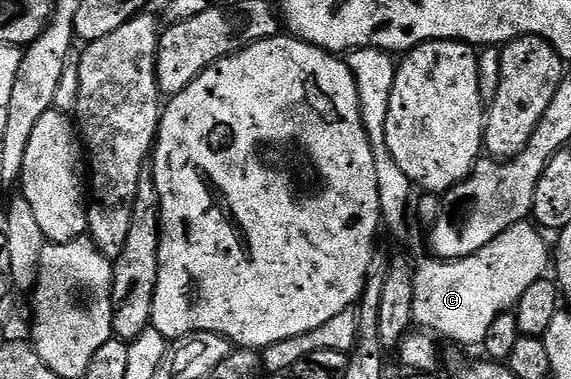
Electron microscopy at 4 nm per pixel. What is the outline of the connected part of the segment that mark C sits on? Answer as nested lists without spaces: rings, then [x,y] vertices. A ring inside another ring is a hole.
[[[528,221],[516,222],[514,226],[507,228],[507,232],[491,240],[487,248],[479,248],[479,252],[466,258],[438,260],[426,256],[417,260],[413,276],[414,323],[438,339],[450,338],[453,341],[451,343],[462,347],[480,347],[496,318],[512,311],[523,292],[527,292],[531,284],[550,273],[551,246],[550,243],[549,246],[545,243],[544,236],[546,237],[536,225]]]

